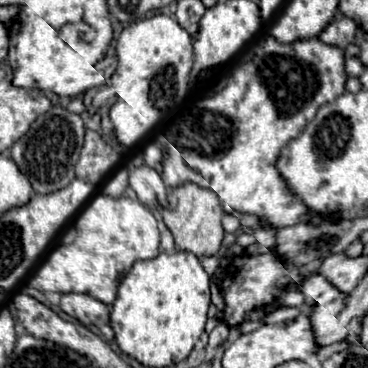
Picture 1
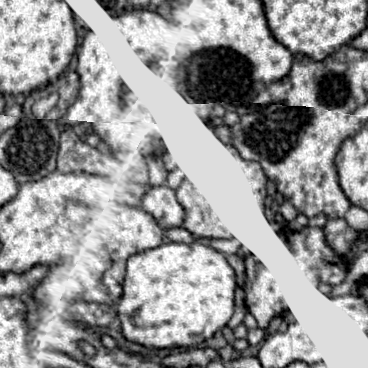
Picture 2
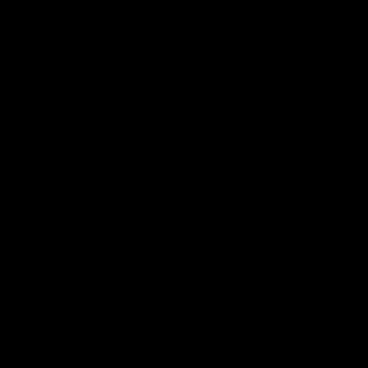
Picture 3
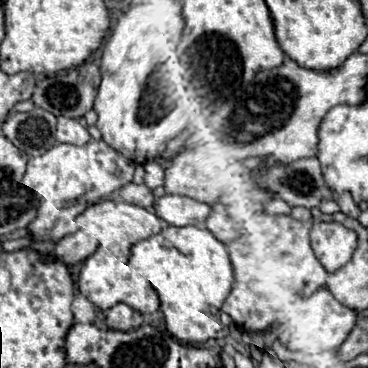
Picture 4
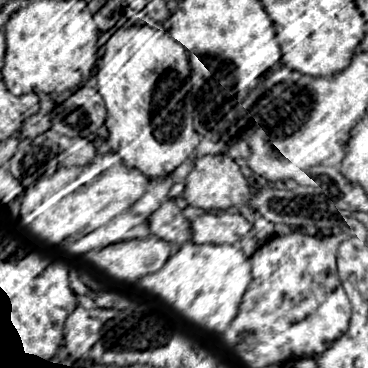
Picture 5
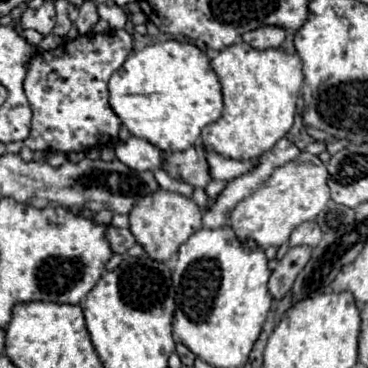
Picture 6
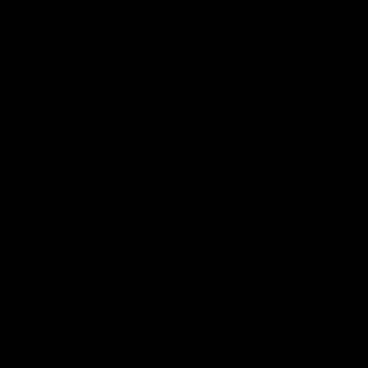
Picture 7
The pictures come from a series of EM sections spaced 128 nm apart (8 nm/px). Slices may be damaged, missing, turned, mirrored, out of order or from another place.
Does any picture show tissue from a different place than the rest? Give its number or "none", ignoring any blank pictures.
none

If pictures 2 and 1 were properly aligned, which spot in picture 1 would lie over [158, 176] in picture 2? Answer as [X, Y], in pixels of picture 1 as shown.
[145, 161]

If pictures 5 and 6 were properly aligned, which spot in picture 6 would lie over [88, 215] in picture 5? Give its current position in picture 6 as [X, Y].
[274, 184]

